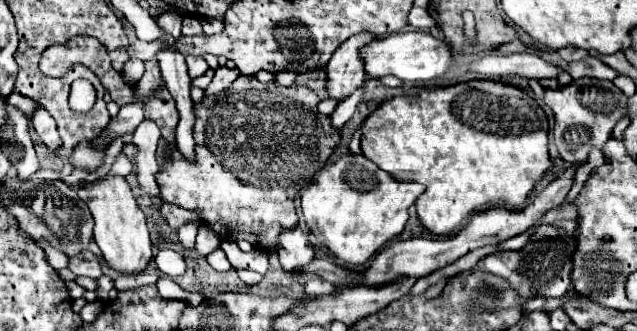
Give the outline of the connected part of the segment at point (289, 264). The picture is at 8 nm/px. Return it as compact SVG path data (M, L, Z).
M284 229L278 237L278 257L284 271L296 273L300 267L308 265L316 249L314 245L304 237L302 229Z

